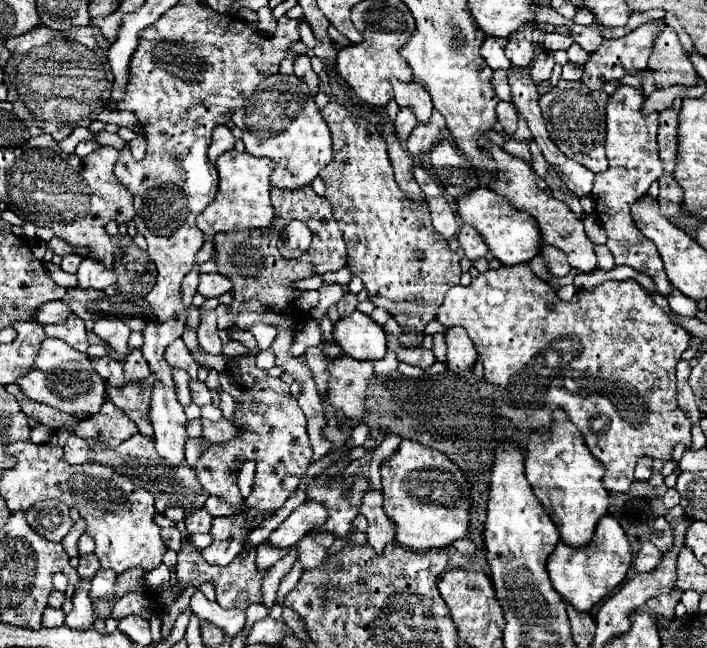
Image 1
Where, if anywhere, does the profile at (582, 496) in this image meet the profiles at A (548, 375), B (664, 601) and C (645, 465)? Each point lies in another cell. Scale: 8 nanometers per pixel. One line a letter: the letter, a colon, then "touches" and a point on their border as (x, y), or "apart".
A: touches (583, 439)
B: apart
C: apart

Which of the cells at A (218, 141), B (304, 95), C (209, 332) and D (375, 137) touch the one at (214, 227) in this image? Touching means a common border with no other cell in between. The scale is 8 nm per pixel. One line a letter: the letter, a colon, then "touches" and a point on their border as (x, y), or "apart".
A: touches (223, 153)
B: touches (265, 157)
C: apart
D: apart

